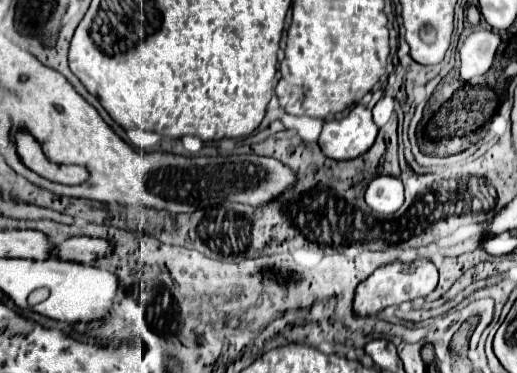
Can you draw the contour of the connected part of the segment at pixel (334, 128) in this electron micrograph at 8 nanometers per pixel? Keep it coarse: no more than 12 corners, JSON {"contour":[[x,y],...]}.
{"contour":[[357,104],[341,120],[325,122],[319,146],[333,160],[365,154],[377,138],[369,104]]}

